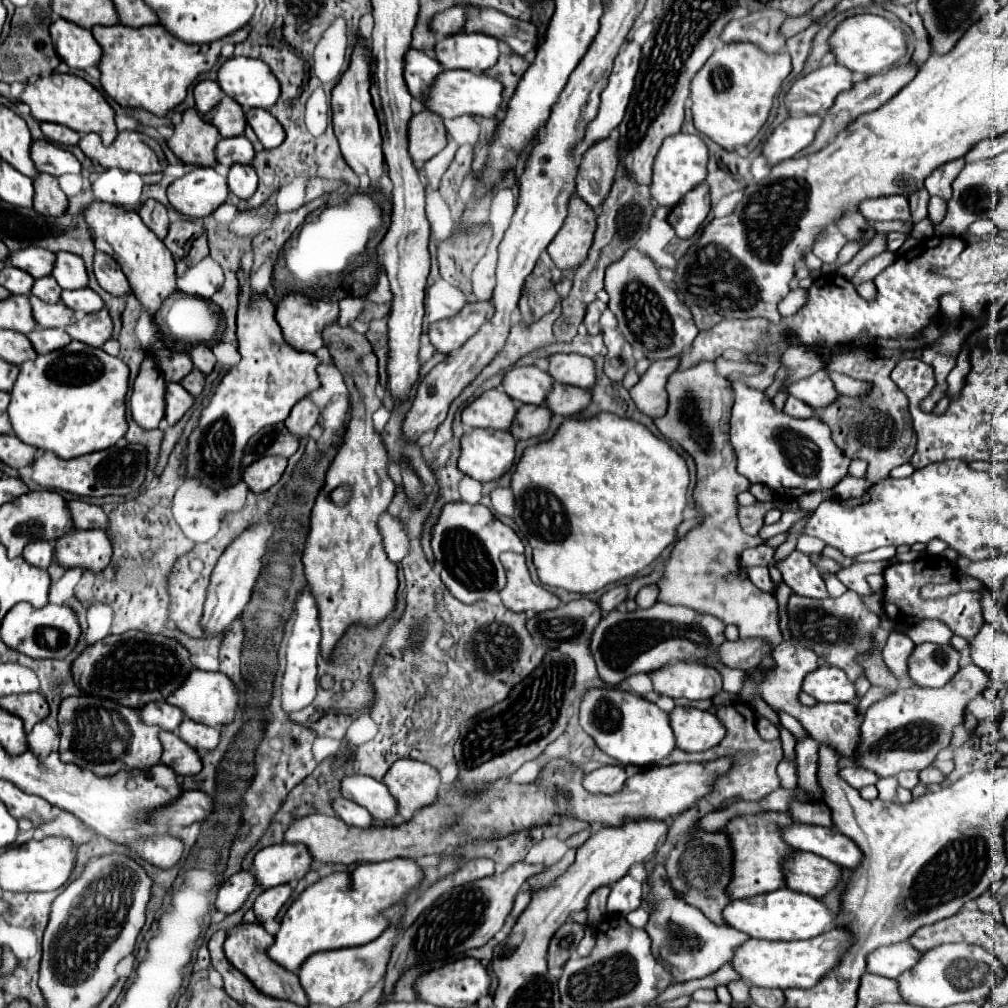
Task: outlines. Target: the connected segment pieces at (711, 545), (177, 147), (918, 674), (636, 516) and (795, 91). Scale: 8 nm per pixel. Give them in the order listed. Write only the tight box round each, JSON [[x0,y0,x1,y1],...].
[[655,363,783,647],[167,109,219,167],[907,643,959,687],[511,413,689,593],[785,63,853,116]]

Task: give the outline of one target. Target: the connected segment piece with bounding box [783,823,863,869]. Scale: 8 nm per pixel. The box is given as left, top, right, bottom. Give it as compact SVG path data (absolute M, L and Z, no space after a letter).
M793 823L791 827L785 827L783 841L793 849L815 853L847 869L855 869L863 857L859 847L849 837L835 831L833 827Z

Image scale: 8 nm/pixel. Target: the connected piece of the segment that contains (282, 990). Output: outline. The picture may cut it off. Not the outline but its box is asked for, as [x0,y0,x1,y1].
[225,923,309,1005]

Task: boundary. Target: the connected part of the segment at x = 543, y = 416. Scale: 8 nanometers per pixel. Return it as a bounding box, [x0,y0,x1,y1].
[511,405,551,439]

